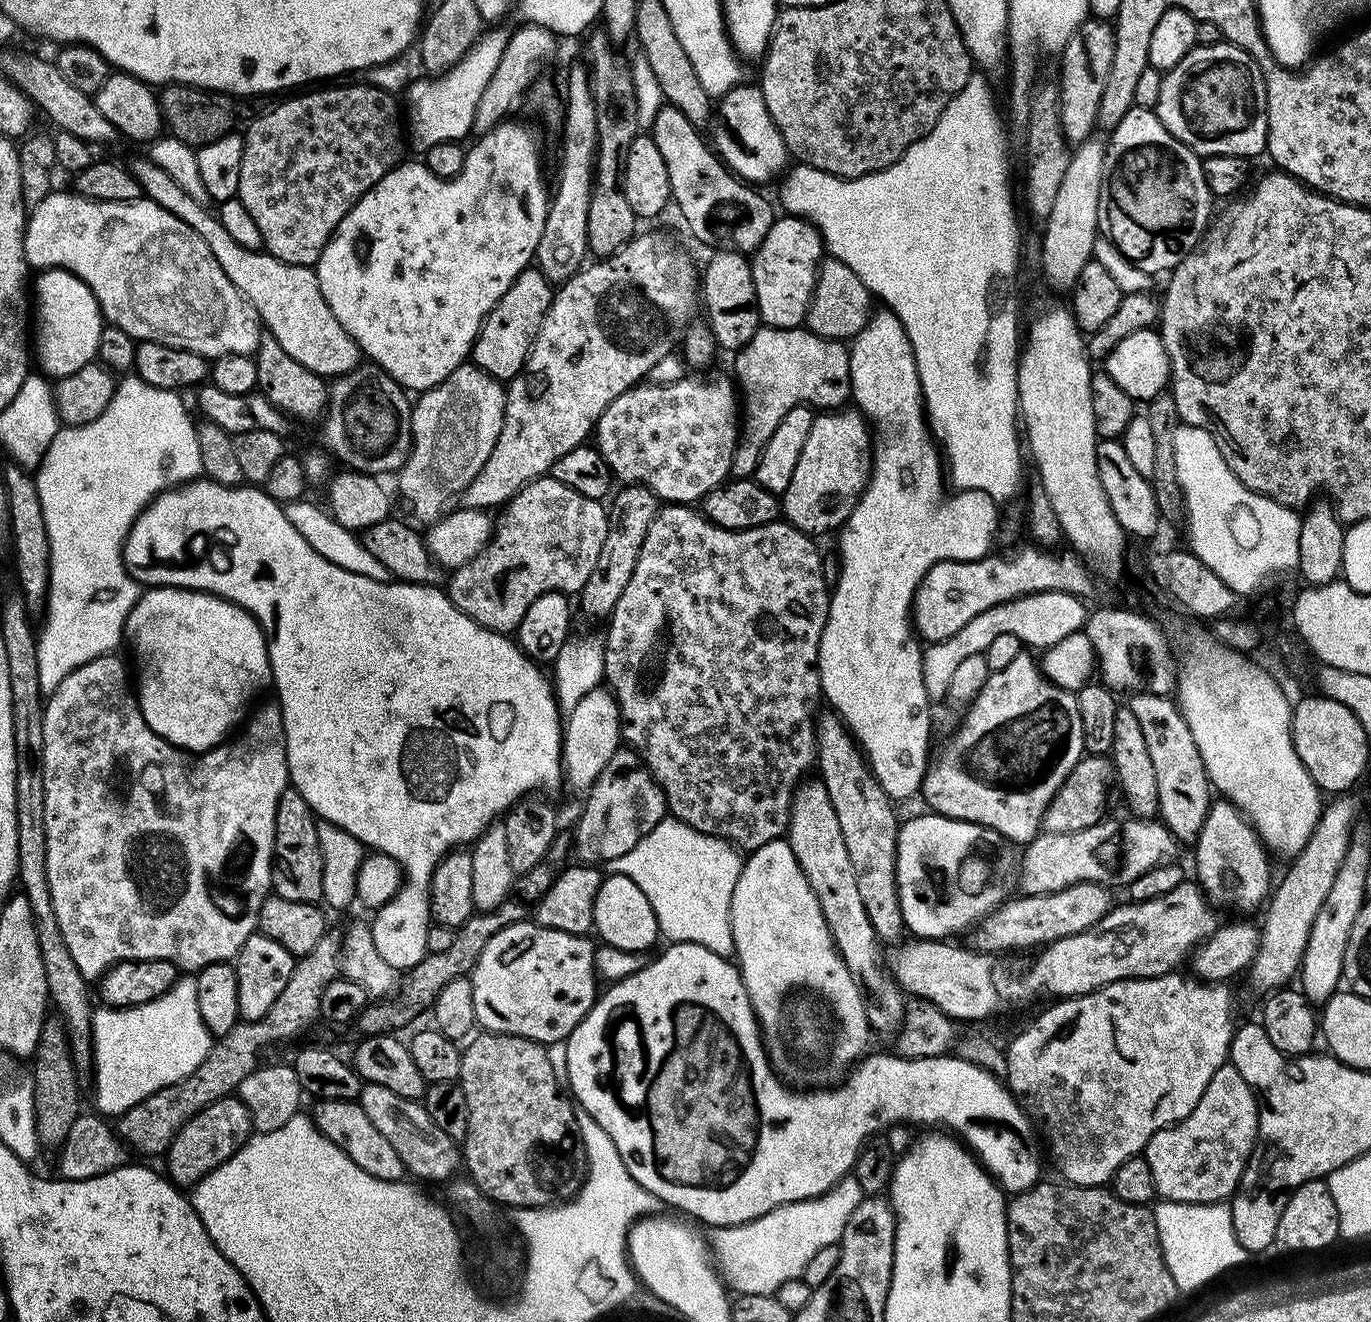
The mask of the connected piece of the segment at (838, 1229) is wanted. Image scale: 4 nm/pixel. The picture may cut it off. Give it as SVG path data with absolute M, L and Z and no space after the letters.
M849 1174L829 1192L823 1192L812 1200L783 1204L745 1224L716 1228L712 1240L710 1236L710 1252L715 1267L733 1293L773 1295L782 1282L801 1279L806 1262L810 1262L822 1246L840 1243L846 1222L850 1222L850 1214L858 1210L858 1202L864 1197L862 1186Z

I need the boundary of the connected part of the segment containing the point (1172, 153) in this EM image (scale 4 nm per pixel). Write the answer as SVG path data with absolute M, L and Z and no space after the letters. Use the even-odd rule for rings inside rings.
M1131 108L1122 122L1111 129L1109 136L1112 137L1106 140L1102 190L1098 202L1100 228L1108 231L1105 232L1107 239L1127 260L1138 266L1138 270L1149 274L1171 273L1201 243L1200 235L1212 216L1214 197L1206 186L1201 157L1170 135L1150 108Z

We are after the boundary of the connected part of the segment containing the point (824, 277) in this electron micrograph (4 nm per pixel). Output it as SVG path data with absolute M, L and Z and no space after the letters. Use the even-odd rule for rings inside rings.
M825 258L816 271L816 285L812 291L812 301L804 319L808 331L827 340L851 342L868 325L874 315L874 297L867 286L846 266L846 262L835 258Z

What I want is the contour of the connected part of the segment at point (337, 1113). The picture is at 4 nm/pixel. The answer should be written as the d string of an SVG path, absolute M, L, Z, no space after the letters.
M316 1100L313 1105L310 1115L314 1126L323 1136L330 1138L330 1142L334 1142L334 1146L338 1146L338 1150L342 1150L342 1154L346 1154L346 1158L354 1162L354 1166L362 1166L366 1174L382 1178L382 1182L405 1179L402 1158L398 1158L394 1146L390 1146L390 1142L376 1129L374 1122L370 1122L366 1110L362 1110L356 1100Z

